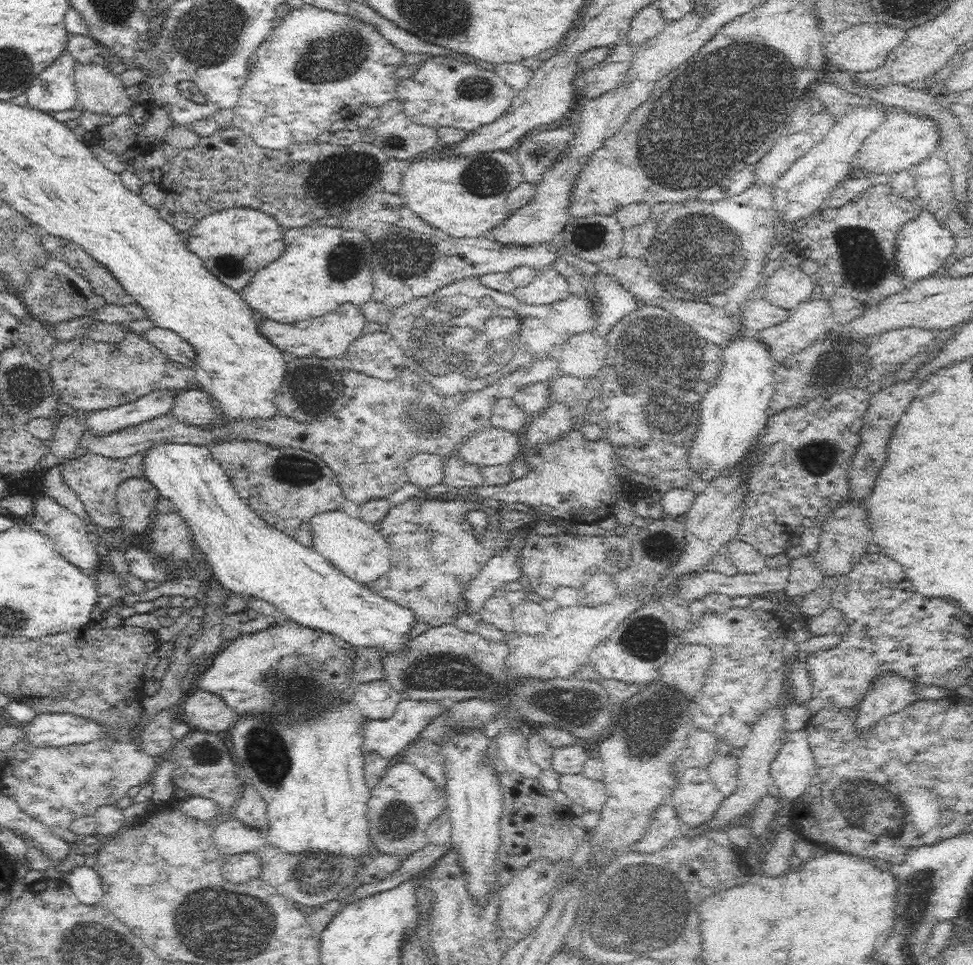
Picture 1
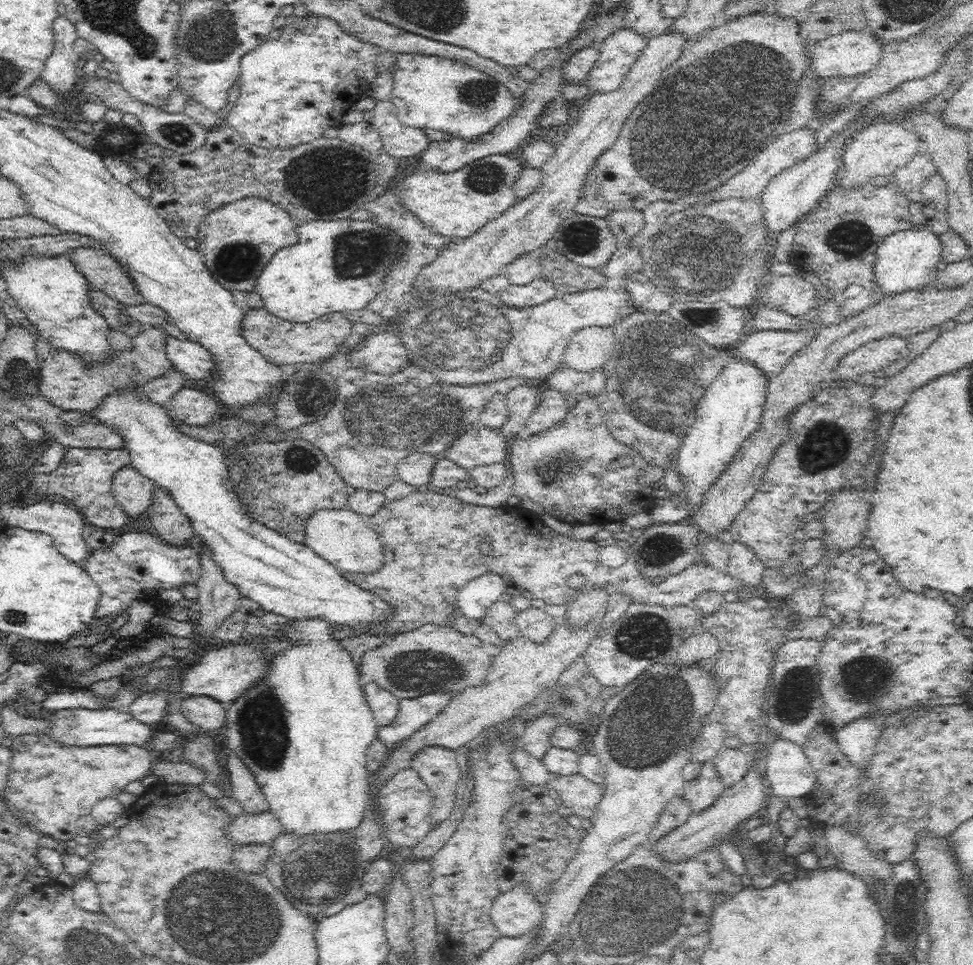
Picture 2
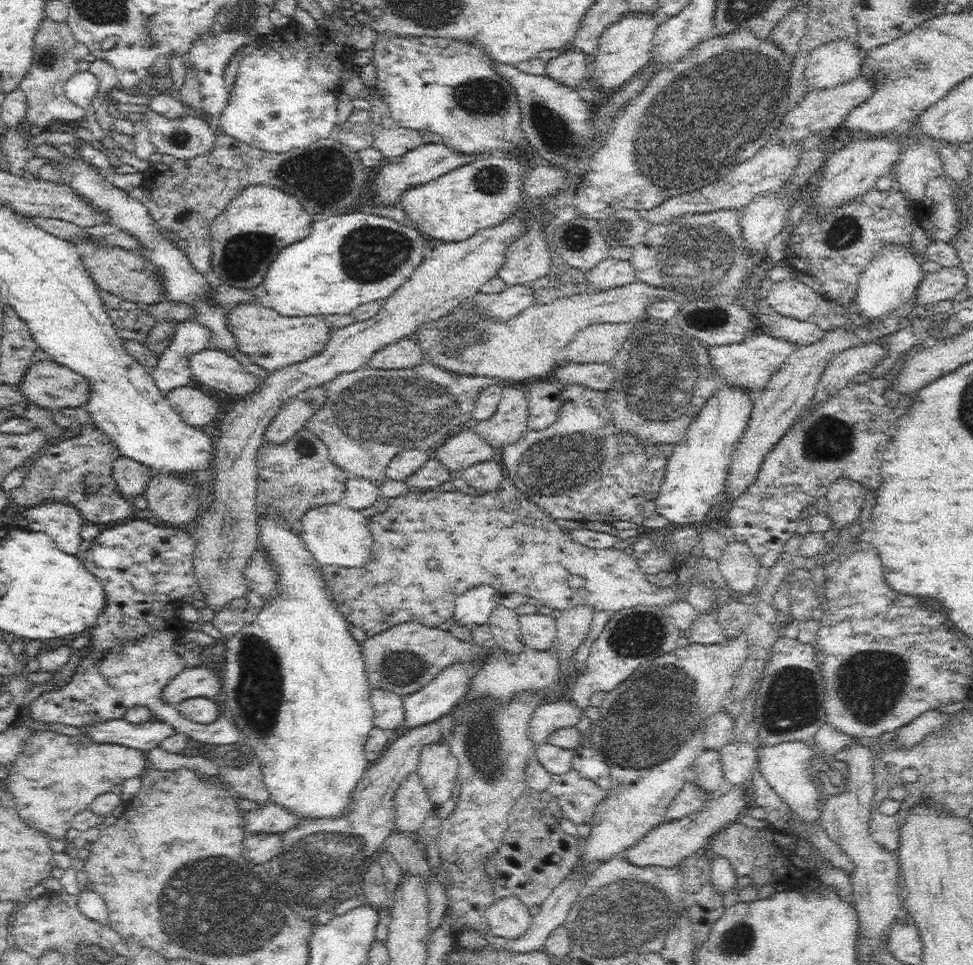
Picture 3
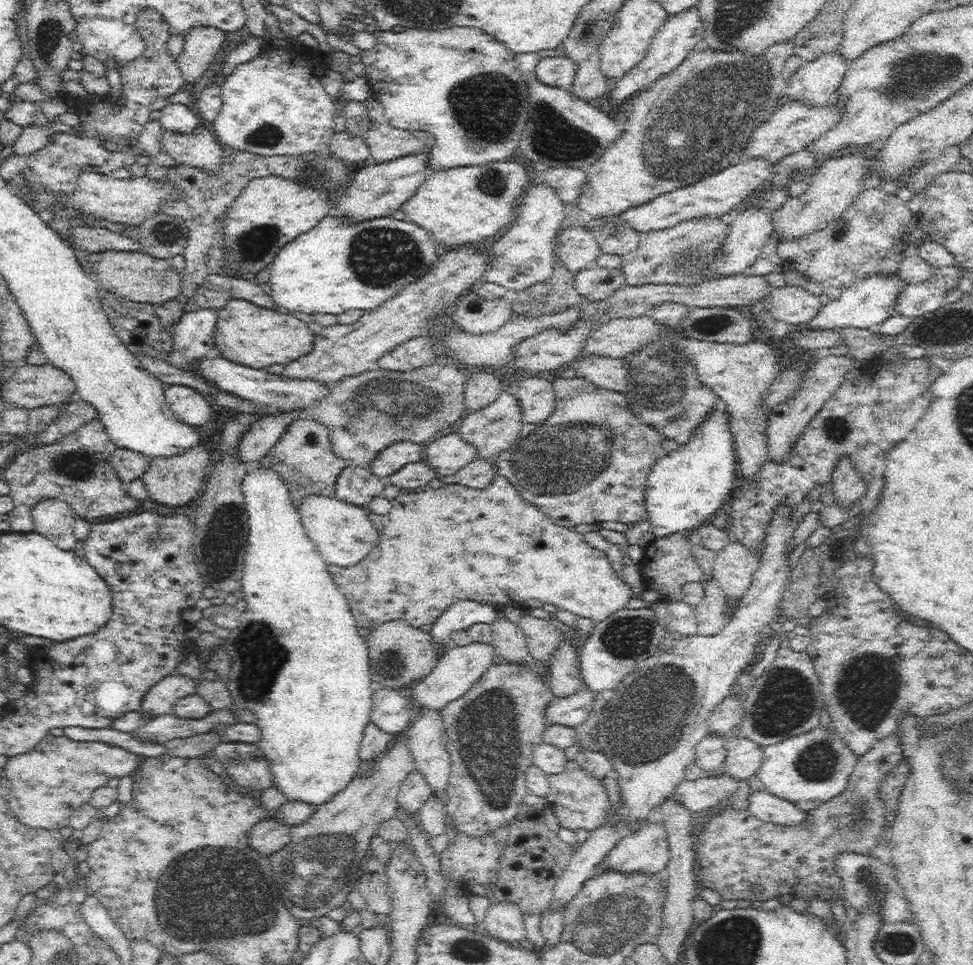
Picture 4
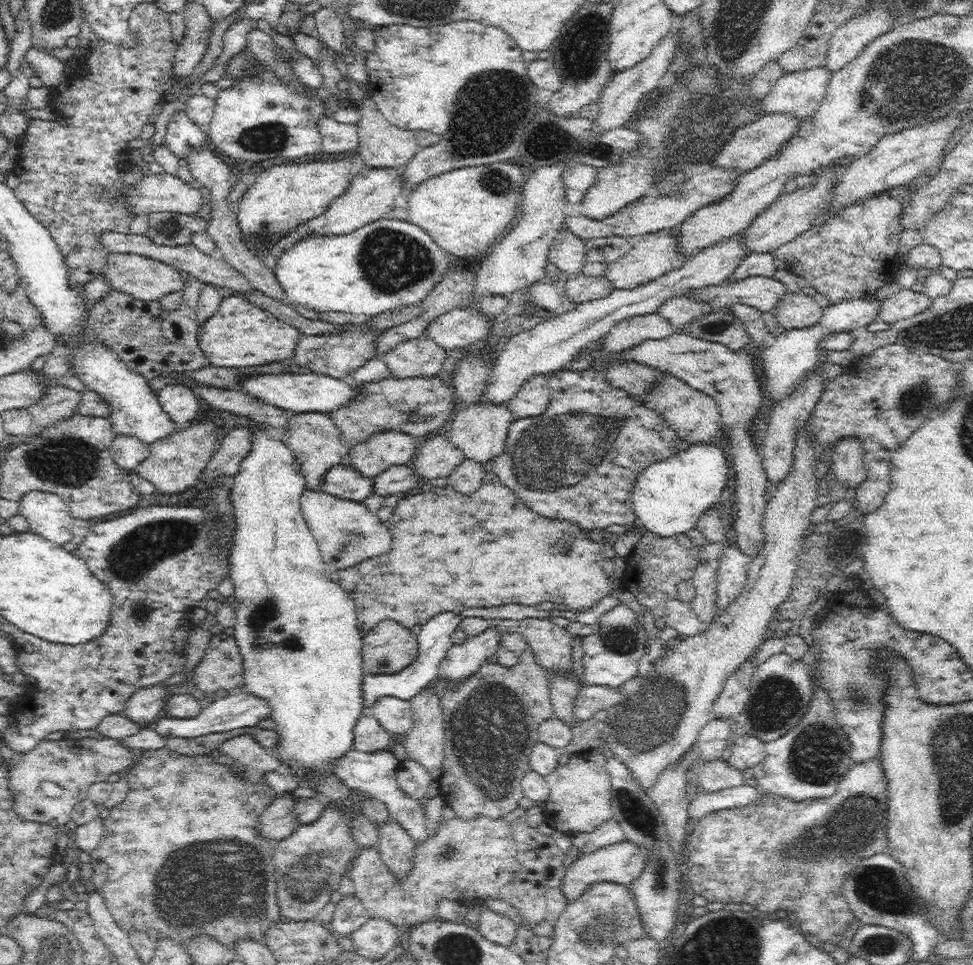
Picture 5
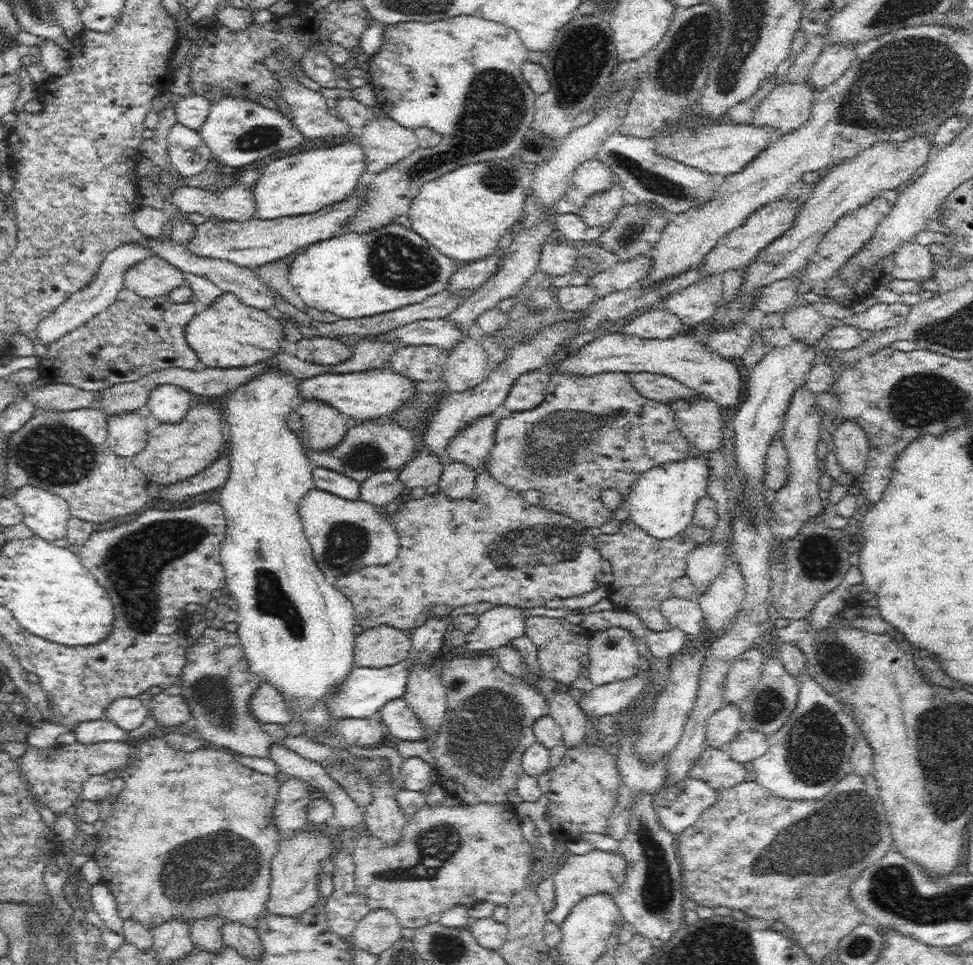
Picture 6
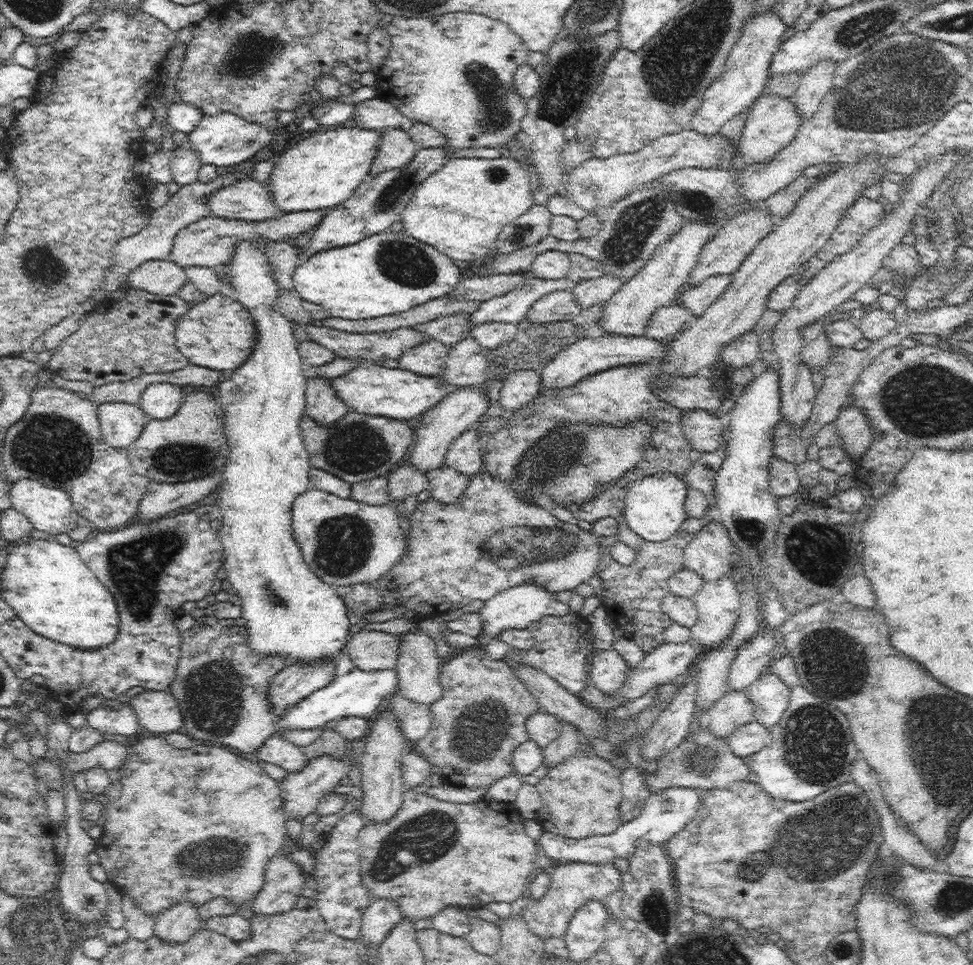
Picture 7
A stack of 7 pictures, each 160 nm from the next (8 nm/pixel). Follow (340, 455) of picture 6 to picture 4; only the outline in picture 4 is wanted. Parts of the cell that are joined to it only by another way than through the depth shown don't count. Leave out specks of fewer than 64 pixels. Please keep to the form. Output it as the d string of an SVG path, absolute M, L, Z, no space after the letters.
M408 440L396 442L386 446L372 462L370 470L374 475L385 480L390 474L404 467L405 464L414 463L422 460L423 445L419 445Z

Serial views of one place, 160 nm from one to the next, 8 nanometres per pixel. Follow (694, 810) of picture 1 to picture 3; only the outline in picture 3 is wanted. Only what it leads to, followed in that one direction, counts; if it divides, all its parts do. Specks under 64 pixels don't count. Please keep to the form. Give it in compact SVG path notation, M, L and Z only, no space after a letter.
M704 749L695 759L693 769L696 770L695 783L711 796L716 795L715 791L725 780L719 751Z

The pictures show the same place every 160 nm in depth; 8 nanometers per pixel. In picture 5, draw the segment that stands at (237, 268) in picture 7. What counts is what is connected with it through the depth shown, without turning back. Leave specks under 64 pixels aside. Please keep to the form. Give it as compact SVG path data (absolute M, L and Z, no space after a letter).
M248 418L250 420L249 425L244 427L250 427L250 433L252 433L252 448L250 448L250 452L246 454L246 458L240 462L240 468L238 472L235 474L233 487L230 490L230 503L232 503L232 506L234 508L236 517L237 517L237 530L234 536L234 547L232 548L230 556L228 556L228 565L229 565L229 578L232 579L232 583L235 587L235 594L232 598L232 602L235 604L235 614L236 614L236 624L234 627L234 638L236 639L237 645L239 646L240 653L242 654L243 660L244 660L244 668L243 668L243 686L241 689L245 690L246 692L249 692L250 694L255 694L256 696L259 696L260 698L263 698L267 704L269 704L270 707L270 716L272 720L274 720L274 724L276 727L274 730L279 734L279 739L277 742L277 748L274 750L277 753L277 757L281 760L281 763L286 764L291 769L291 774L294 776L298 776L300 778L300 782L304 781L304 774L308 774L308 772L311 772L311 776L314 776L314 774L318 774L318 772L324 772L324 770L327 770L327 772L332 771L332 764L338 760L338 758L342 758L342 756L346 756L346 752L348 750L353 748L354 744L354 726L356 726L356 723L358 722L358 719L363 714L367 713L366 708L364 708L364 699L362 699L362 680L365 676L365 672L362 669L362 636L360 635L360 628L357 625L357 610L355 607L355 602L352 600L352 598L345 592L344 588L341 588L337 583L334 583L328 578L328 575L324 572L324 562L321 558L321 551L319 550L318 544L315 542L315 539L313 538L312 532L309 530L309 527L307 526L307 523L305 522L305 519L302 517L302 514L300 512L301 504L300 504L300 497L302 496L302 493L304 490L306 490L305 486L305 478L299 473L299 468L297 465L297 460L295 460L294 455L292 454L292 451L281 441L279 433L276 433L272 431L270 426L262 426L261 424L258 424L257 422L254 422L251 420L251 418Z

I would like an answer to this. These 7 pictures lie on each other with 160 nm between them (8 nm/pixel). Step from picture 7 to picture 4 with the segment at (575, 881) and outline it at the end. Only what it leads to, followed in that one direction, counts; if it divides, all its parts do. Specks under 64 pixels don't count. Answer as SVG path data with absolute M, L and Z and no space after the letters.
M663 821L642 824L639 829L627 832L606 858L596 866L598 873L614 869L622 873L644 871L651 875L663 874L664 868L670 860L670 847L664 829Z

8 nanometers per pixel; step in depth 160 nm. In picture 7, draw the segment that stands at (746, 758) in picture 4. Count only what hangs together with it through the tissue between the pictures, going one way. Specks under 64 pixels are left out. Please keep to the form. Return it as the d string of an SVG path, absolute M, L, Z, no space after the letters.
M755 719L736 728L726 739L734 754L740 758L760 752L772 742L770 728Z

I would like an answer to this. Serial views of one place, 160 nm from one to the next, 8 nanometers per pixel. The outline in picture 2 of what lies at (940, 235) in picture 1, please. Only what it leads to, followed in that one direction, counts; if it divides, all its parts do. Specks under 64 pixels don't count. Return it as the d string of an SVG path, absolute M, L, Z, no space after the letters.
M928 226L916 230L901 230L887 236L876 250L874 260L874 281L882 289L884 296L892 296L907 290L920 290L932 284L937 274L936 268L942 254L939 236L928 230Z

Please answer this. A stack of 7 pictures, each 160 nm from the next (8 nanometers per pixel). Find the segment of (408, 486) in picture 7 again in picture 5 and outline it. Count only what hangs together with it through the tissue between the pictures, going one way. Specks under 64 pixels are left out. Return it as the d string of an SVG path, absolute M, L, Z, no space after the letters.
M439 432L418 447L409 465L427 482L432 478L447 478L464 459L462 450L450 443L445 432Z

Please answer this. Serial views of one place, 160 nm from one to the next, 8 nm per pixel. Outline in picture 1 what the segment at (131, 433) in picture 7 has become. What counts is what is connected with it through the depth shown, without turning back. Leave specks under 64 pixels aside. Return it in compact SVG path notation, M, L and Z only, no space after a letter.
M146 477L126 478L118 486L116 494L116 508L119 517L119 526L127 534L140 534L146 532L150 527L155 513L156 500L160 496L158 488Z

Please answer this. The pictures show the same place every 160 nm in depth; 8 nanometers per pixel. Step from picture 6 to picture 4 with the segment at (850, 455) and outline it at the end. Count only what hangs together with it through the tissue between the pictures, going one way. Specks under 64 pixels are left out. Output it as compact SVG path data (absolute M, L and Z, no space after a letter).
M844 456L836 462L831 476L835 503L844 508L852 507L866 494L867 484L863 476L854 468L851 460Z

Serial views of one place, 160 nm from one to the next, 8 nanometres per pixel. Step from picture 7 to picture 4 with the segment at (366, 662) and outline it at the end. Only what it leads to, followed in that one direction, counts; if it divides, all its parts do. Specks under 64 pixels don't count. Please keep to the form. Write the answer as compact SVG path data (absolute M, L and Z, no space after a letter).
M402 619L381 624L370 631L365 641L369 649L370 674L376 687L399 690L414 680L420 682L434 670L440 658L432 645L430 632L414 628Z

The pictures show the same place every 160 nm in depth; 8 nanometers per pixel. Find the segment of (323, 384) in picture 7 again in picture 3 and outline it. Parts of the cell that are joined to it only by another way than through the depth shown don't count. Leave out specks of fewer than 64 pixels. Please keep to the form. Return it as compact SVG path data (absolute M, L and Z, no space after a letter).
M303 427L280 444L266 443L258 449L256 466L257 513L278 513L292 532L302 533L302 518L315 506L342 502L349 474L338 468L329 457L327 446L313 432Z

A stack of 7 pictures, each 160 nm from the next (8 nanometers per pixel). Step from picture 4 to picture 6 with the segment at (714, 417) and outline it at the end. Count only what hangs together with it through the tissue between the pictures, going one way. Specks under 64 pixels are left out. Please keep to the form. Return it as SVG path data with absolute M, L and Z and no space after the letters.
M686 457L685 459L664 463L642 473L634 482L628 495L629 519L646 533L658 540L672 539L684 532L693 522L696 502L706 496L710 465L708 457Z

